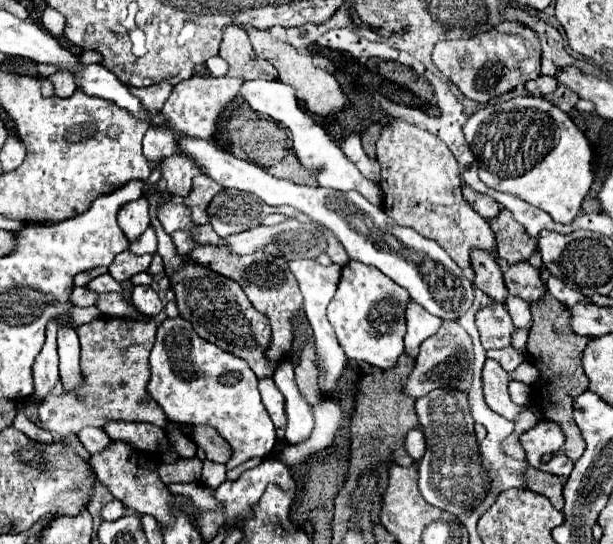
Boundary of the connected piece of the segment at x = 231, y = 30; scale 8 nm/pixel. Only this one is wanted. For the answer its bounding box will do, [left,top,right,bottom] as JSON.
[219,24,277,80]

